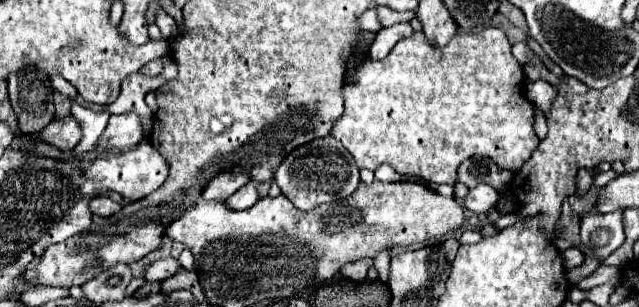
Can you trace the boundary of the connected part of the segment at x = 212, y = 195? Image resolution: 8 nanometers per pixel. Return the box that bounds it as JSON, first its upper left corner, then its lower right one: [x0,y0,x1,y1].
[202,173,250,201]

